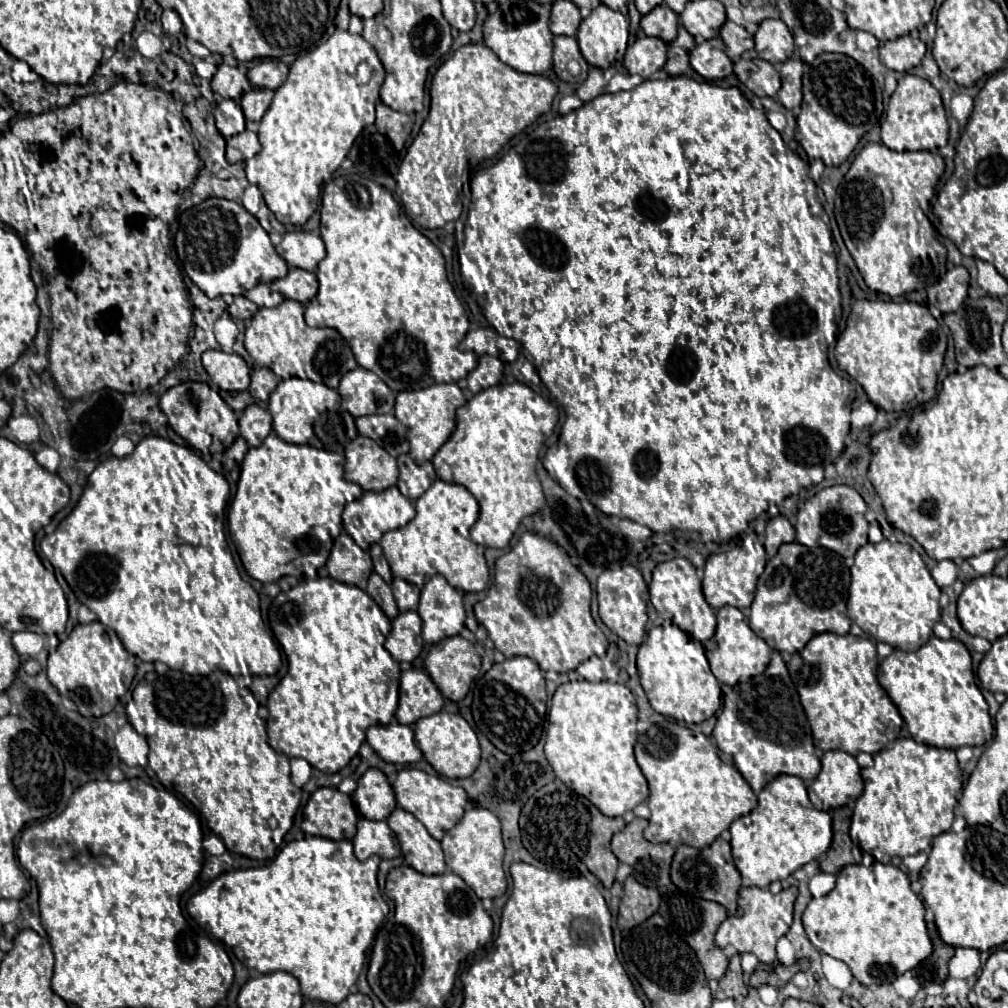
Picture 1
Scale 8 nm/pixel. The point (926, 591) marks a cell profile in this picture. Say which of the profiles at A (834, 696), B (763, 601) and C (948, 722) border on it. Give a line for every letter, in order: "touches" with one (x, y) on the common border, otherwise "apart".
A: touches (871, 638)
B: touches (848, 594)
C: touches (913, 650)

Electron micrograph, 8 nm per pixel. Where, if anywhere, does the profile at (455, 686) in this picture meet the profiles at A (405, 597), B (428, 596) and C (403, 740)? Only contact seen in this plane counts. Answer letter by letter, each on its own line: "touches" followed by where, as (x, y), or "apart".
A: apart
B: touches (445, 637)
C: apart

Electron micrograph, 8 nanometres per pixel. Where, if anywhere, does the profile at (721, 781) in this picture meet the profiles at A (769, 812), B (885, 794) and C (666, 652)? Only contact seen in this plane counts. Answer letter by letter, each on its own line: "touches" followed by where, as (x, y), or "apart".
A: touches (745, 814)
B: apart
C: touches (679, 722)

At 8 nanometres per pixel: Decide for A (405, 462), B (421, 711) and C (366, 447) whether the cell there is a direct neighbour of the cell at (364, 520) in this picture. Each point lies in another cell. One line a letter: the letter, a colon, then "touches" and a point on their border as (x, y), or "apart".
A: touches (408, 498)
B: apart
C: touches (380, 490)

